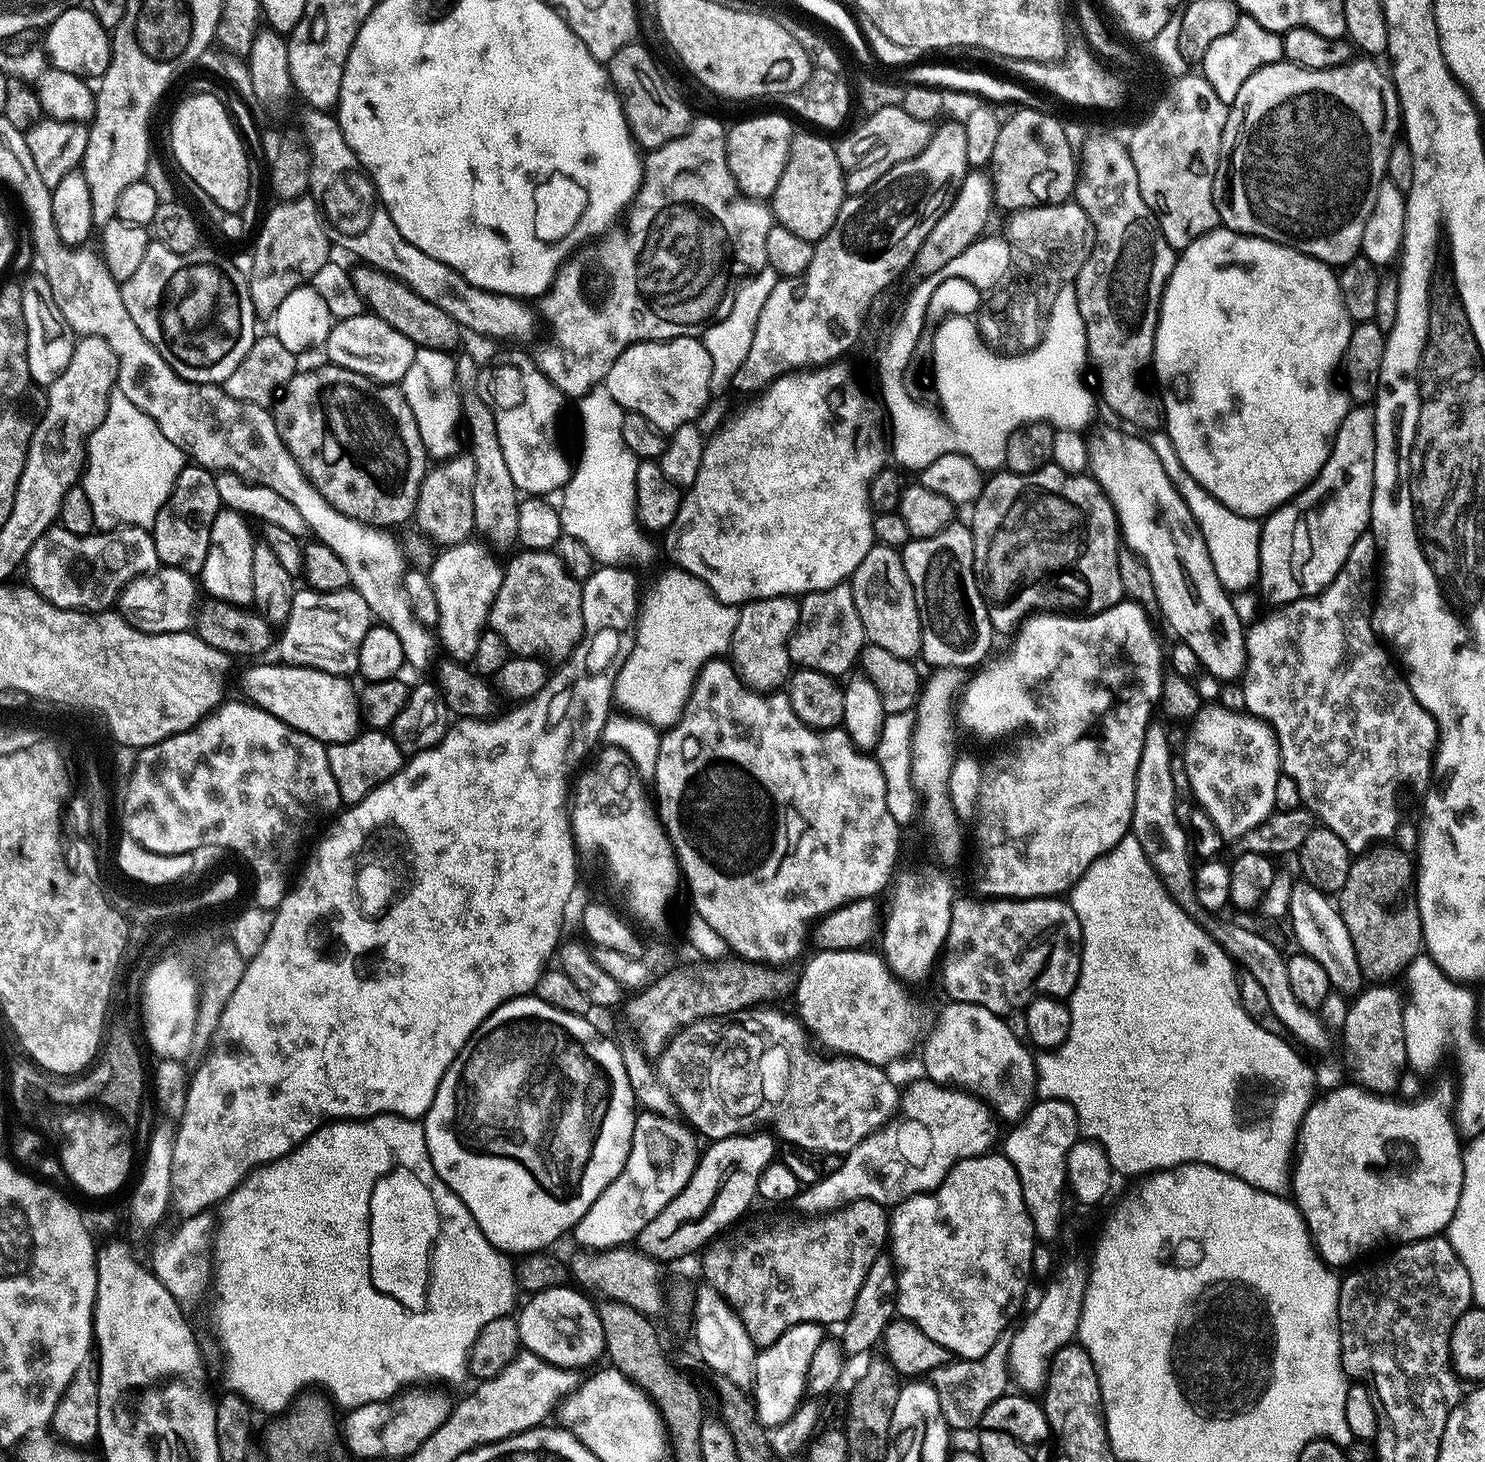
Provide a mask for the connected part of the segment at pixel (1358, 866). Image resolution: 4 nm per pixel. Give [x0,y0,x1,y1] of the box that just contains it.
[1338,850,1424,982]

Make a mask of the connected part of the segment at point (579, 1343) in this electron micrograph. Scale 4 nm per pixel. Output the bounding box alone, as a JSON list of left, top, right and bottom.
[518,1286,606,1370]

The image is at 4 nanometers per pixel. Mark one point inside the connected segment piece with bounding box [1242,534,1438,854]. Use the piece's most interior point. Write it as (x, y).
(1350, 732)

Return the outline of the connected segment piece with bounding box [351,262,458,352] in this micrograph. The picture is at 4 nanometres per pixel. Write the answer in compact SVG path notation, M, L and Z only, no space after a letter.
M360 262L355 266L357 268L351 269L354 290L358 290L369 313L380 316L383 322L388 322L394 330L410 338L417 348L429 348L439 352L452 352L455 349L458 325L454 318L450 318L450 314L438 310L438 306L426 302L400 280L372 267L371 264Z

